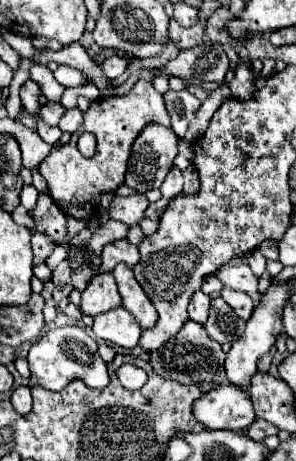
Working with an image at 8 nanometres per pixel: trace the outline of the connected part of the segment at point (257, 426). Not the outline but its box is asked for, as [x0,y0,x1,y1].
[248,420,278,442]

